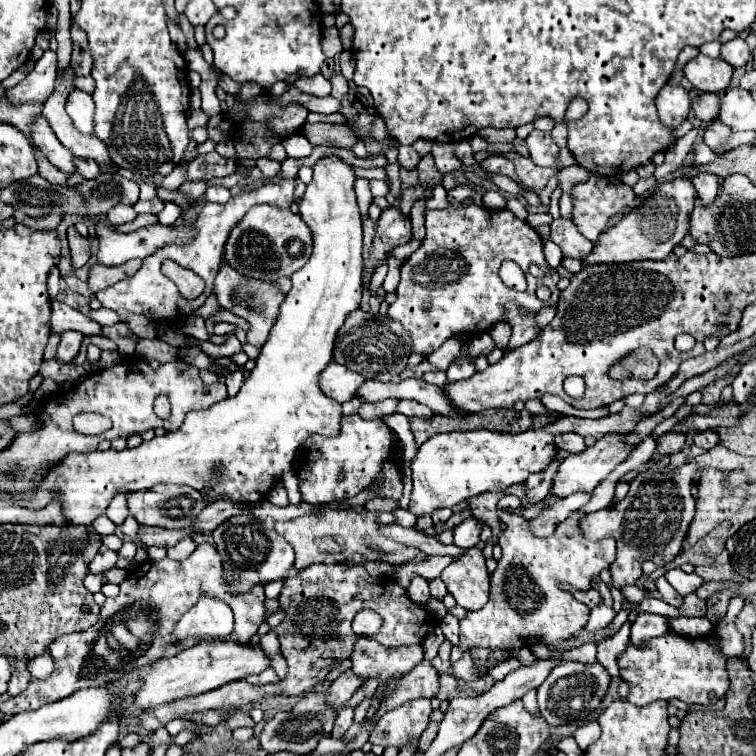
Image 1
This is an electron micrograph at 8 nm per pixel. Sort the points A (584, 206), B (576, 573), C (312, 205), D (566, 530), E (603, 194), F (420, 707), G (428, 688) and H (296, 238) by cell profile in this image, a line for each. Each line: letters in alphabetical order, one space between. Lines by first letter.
A E
B D
C
F
G
H

